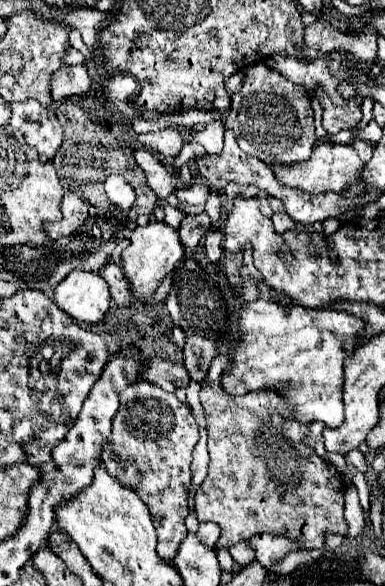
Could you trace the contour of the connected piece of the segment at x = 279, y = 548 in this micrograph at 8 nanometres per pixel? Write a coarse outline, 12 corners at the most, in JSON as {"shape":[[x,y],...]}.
{"shape":[[271,534],[247,540],[255,560],[271,570],[299,542]]}

